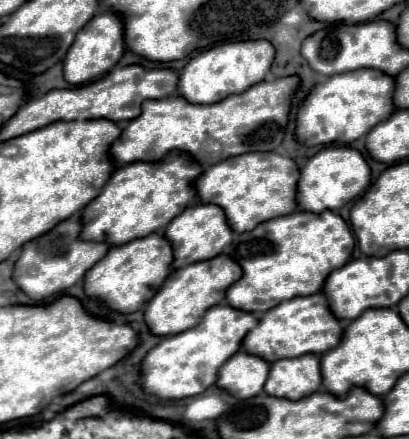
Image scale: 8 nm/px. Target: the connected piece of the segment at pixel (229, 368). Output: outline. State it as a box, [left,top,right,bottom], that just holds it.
[216,351,270,399]

